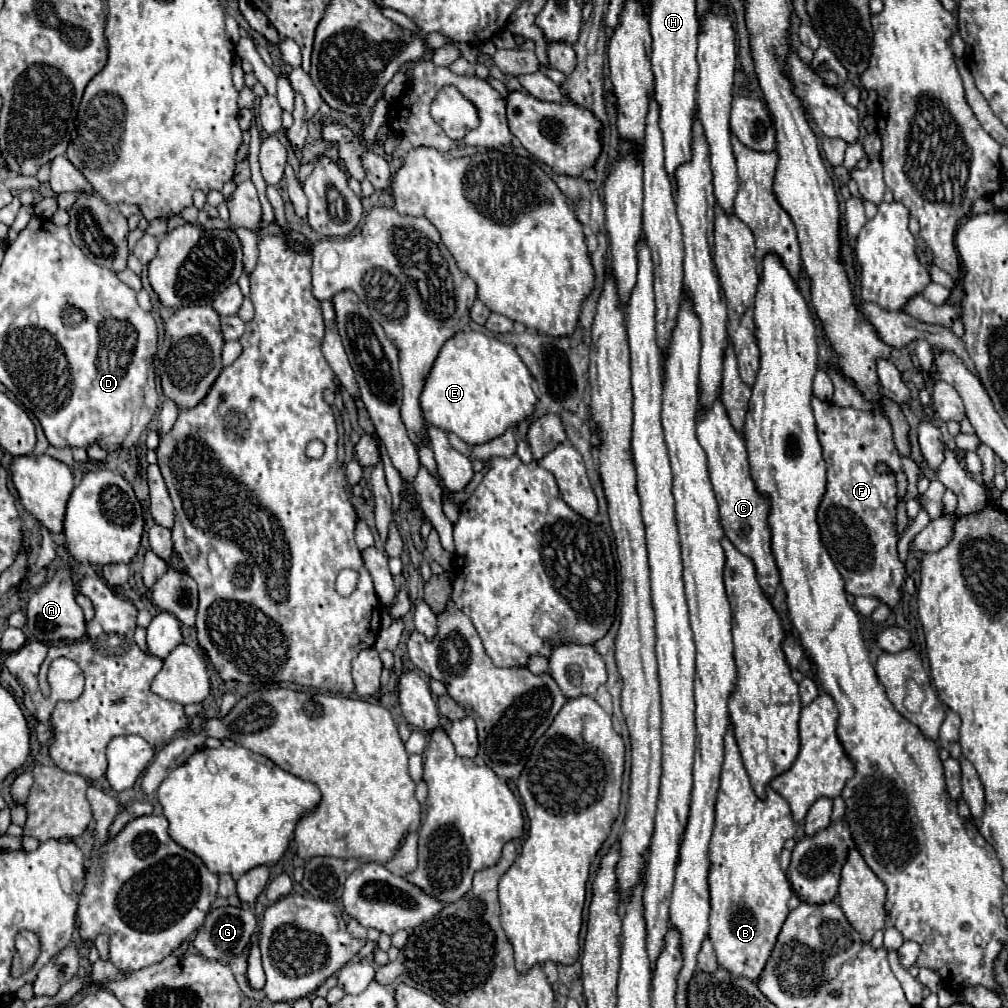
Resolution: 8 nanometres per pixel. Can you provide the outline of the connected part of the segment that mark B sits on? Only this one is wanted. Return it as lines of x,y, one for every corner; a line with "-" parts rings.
732,724
724,736
724,750
716,798
716,826
708,848
710,940
722,968
734,976
746,976
758,982
774,948
774,940
788,916
792,890
780,868
780,852
784,842
794,836
796,826
786,800
776,790
766,786
764,798
752,790

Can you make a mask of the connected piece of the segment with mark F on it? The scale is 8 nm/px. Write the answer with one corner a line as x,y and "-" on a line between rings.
812,396
812,410
826,462
826,494
816,518
822,544
842,574
848,594
878,596
884,604
894,606
900,600
900,586
904,582
904,564
896,552
896,504
900,498
894,490
894,476
878,474
874,466
876,462
886,462
894,472
904,472
908,478
904,498
914,498
918,496
918,464
898,454
890,422
882,412
840,408
816,396

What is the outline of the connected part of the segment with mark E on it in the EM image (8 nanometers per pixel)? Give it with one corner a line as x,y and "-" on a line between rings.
458,332
442,346
438,358
432,364
430,374
424,380
424,388
420,394
420,408
422,416
430,426
436,426
444,432
454,432
466,444
486,444
504,434
506,428
516,426
518,422
526,420
534,412
536,394
532,392
532,374
528,372
526,364
516,354
514,346
486,336
482,332

